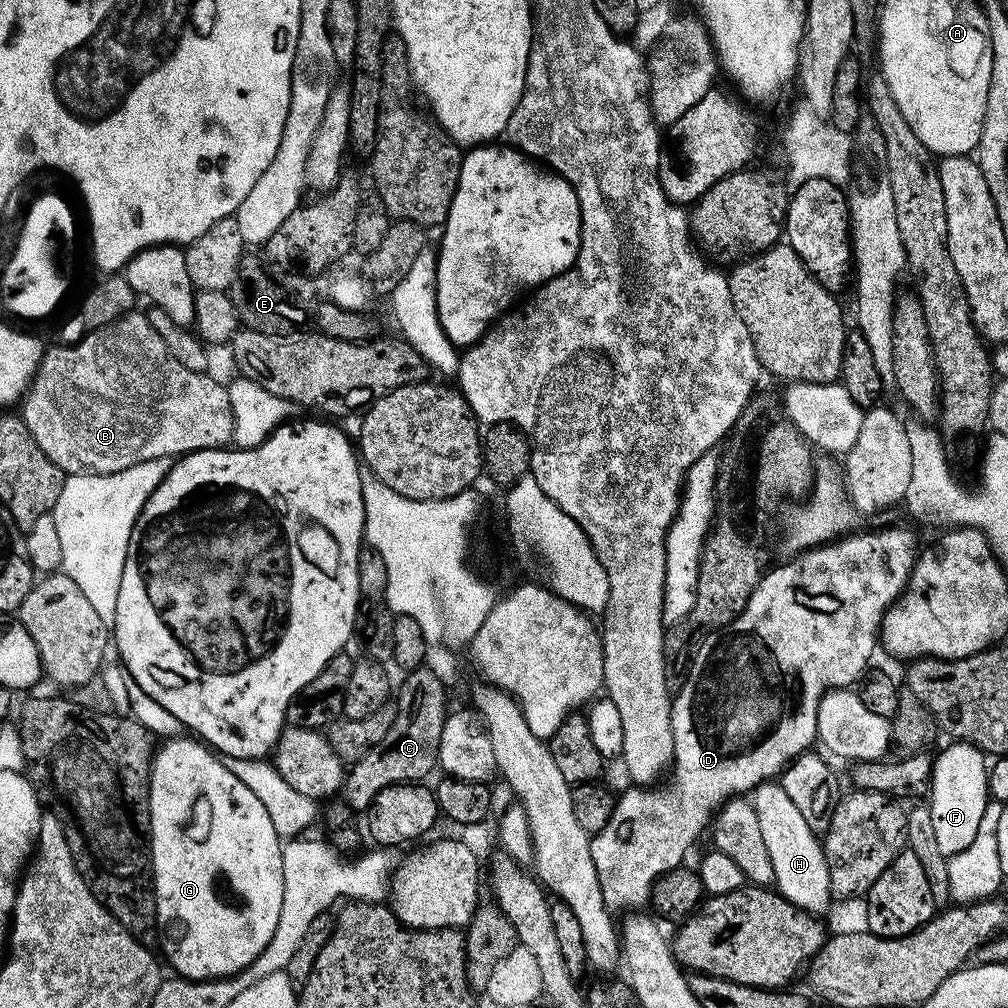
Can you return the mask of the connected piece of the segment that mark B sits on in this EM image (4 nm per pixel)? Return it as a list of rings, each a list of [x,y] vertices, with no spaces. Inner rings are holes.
[[[133,310],[127,316],[120,317],[119,320],[110,322],[106,326],[96,328],[92,332],[87,332],[77,344],[65,344],[63,346],[49,347],[40,359],[40,364],[36,367],[36,373],[32,376],[32,383],[29,384],[27,392],[22,397],[24,412],[22,419],[28,428],[28,433],[42,446],[42,454],[50,458],[66,474],[88,473],[97,476],[109,476],[115,472],[126,470],[130,466],[138,466],[138,462],[150,462],[154,458],[179,458],[187,456],[190,452],[200,452],[203,448],[218,448],[227,445],[234,436],[234,421],[232,418],[232,408],[228,405],[228,393],[223,383],[211,380],[208,374],[186,370],[177,360],[166,350],[166,342],[158,338],[158,330],[150,326],[147,315]]]

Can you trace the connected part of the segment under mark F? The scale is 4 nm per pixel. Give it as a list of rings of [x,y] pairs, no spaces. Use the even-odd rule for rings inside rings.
[[[951,741],[932,765],[931,790],[928,805],[940,852],[945,857],[961,853],[974,842],[978,825],[990,803],[988,790],[989,765],[985,753],[971,741]]]

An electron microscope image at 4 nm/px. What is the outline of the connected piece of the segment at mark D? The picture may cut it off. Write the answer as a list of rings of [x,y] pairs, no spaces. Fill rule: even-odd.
[[[880,528],[877,532],[864,532],[861,536],[856,535],[845,534],[835,542],[822,544],[818,548],[809,548],[788,558],[792,560],[778,565],[776,569],[773,567],[771,570],[765,571],[764,575],[760,577],[754,594],[750,594],[744,612],[738,614],[738,618],[731,620],[725,628],[719,628],[716,632],[706,636],[695,649],[690,660],[690,667],[686,672],[688,681],[681,686],[680,693],[675,693],[672,701],[672,763],[670,773],[672,772],[673,778],[676,779],[676,785],[673,786],[672,792],[651,792],[653,789],[648,786],[628,786],[624,793],[619,793],[614,806],[614,814],[610,814],[610,822],[606,822],[606,826],[602,826],[602,830],[591,837],[594,870],[598,874],[600,889],[609,909],[643,909],[640,907],[644,903],[647,905],[652,899],[653,884],[665,872],[681,867],[685,863],[684,855],[687,854],[692,839],[704,827],[704,831],[709,827],[714,811],[719,809],[725,800],[739,797],[741,794],[751,793],[765,781],[771,781],[773,778],[779,777],[797,756],[809,751],[817,743],[818,706],[820,700],[824,697],[824,693],[838,688],[851,689],[860,677],[869,671],[870,663],[868,664],[868,659],[871,658],[872,651],[878,648],[880,624],[884,620],[884,615],[888,612],[888,607],[908,587],[912,567],[916,564],[918,547],[916,548],[915,534],[908,528]]]

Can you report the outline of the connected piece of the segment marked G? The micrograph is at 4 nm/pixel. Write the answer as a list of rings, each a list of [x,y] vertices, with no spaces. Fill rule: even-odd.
[[[168,738],[159,745],[158,751],[152,757],[152,781],[148,784],[148,817],[150,818],[150,851],[152,854],[152,874],[156,890],[155,923],[162,935],[159,937],[159,947],[164,947],[163,959],[175,975],[185,980],[225,980],[228,976],[236,976],[274,938],[274,930],[278,930],[278,914],[282,914],[282,839],[274,830],[274,822],[266,812],[266,807],[259,801],[258,794],[254,794],[246,783],[233,774],[227,763],[213,749],[196,738]]]

